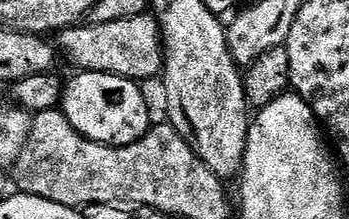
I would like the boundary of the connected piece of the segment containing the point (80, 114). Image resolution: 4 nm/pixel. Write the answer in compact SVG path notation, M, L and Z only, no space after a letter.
M89 70L74 74L73 83L63 90L67 99L63 113L81 135L105 146L129 146L149 133L149 102L134 79Z

